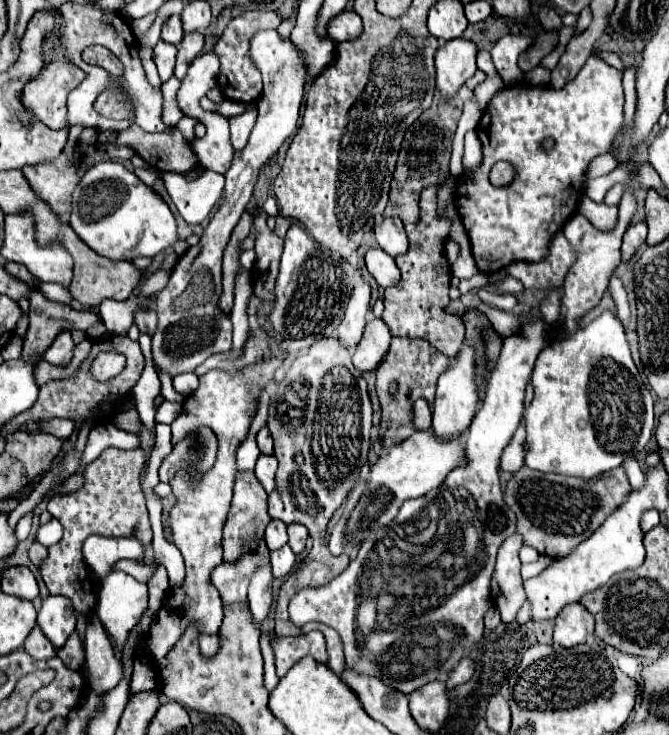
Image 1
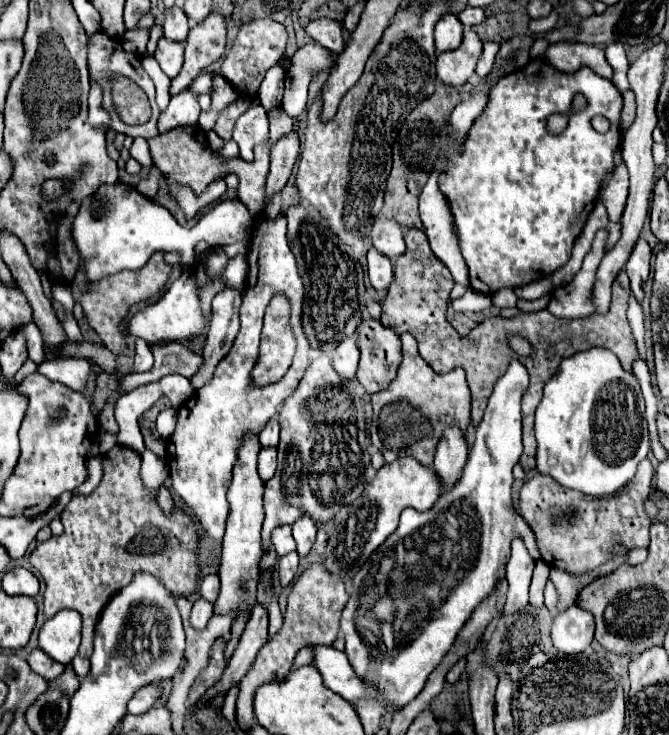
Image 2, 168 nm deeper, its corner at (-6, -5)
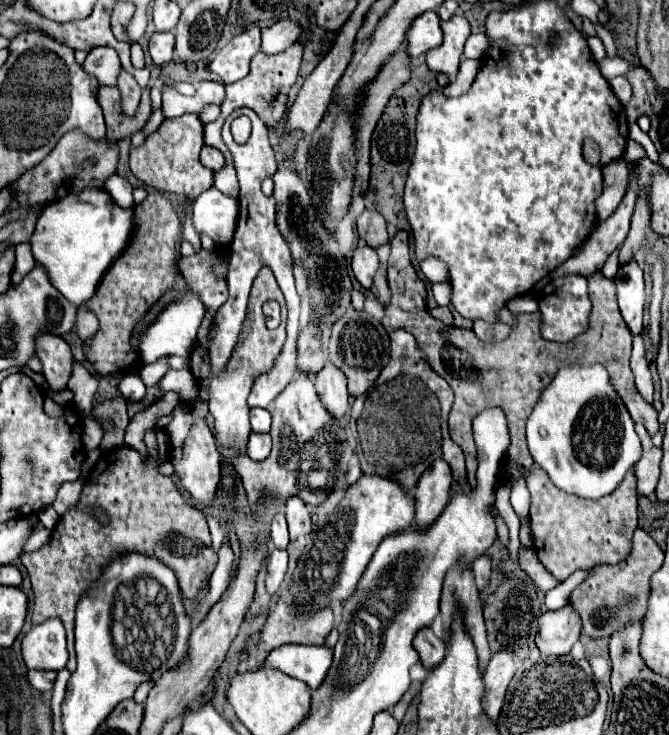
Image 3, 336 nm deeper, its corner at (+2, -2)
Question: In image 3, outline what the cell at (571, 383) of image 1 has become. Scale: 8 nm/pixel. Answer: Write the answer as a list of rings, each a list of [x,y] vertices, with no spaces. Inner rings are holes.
[[[602,363],[564,365],[542,389],[528,417],[526,437],[536,465],[548,473],[552,483],[588,499],[610,495],[642,453],[634,421]]]

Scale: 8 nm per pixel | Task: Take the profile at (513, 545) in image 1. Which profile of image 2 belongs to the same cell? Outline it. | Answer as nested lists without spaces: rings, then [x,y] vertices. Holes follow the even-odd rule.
[[[516,538],[512,542],[512,554],[506,564],[506,580],[508,580],[508,594],[504,614],[520,612],[528,604],[528,586],[534,570],[534,560],[530,558],[524,540]]]

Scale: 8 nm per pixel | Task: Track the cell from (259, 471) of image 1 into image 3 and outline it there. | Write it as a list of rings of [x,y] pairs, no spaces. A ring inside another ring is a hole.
[[[250,433],[248,439],[248,457],[252,461],[264,461],[270,453],[270,435],[268,433]]]

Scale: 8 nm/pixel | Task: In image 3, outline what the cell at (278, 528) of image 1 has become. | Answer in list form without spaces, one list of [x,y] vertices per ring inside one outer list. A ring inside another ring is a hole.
[[[276,513],[272,519],[272,527],[270,527],[270,539],[272,545],[278,549],[286,549],[288,547],[288,527],[286,527],[286,517],[284,513]]]

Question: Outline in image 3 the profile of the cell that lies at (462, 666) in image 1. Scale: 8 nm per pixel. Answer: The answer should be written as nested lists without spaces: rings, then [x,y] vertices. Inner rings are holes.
[[[424,629],[416,635],[416,651],[420,653],[420,661],[422,665],[430,671],[436,665],[440,665],[440,661],[444,661],[446,655],[446,643],[442,639],[438,639],[432,629]]]

